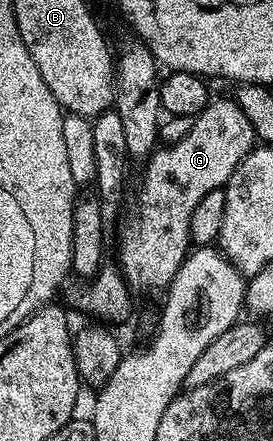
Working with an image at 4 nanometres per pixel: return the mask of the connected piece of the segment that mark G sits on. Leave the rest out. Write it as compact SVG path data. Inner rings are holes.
M214 99L195 117L186 136L174 144L158 147L144 161L145 173L141 176L141 189L137 192L137 217L122 226L121 241L117 244L117 256L121 259L119 272L130 289L138 288L141 292L149 292L152 288L168 289L191 251L191 214L195 214L195 206L199 206L211 190L224 188L245 155L253 151L255 137L251 122L247 122L247 118L232 103L229 104Z

